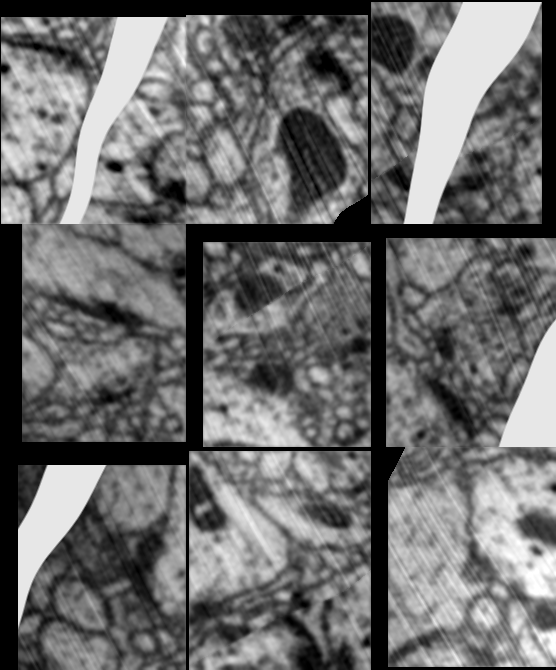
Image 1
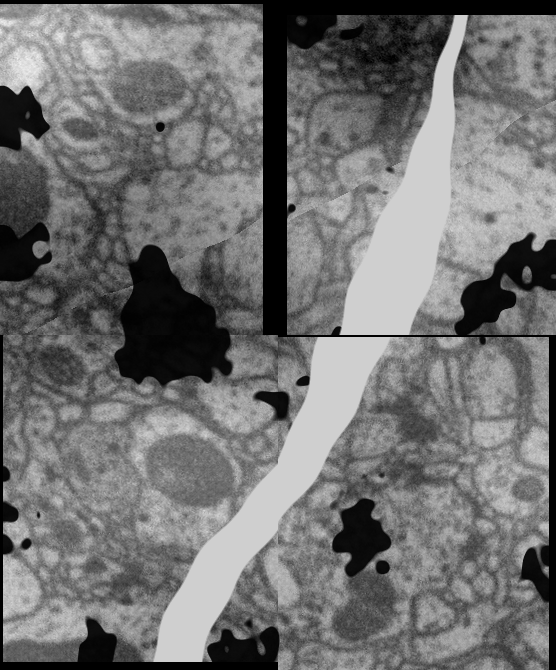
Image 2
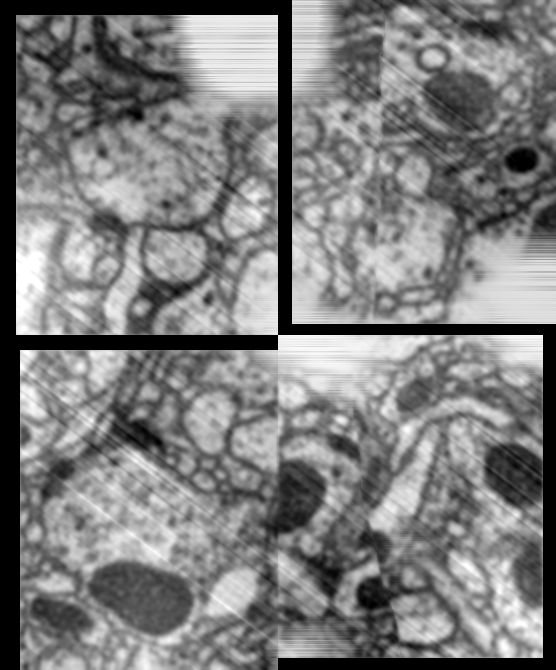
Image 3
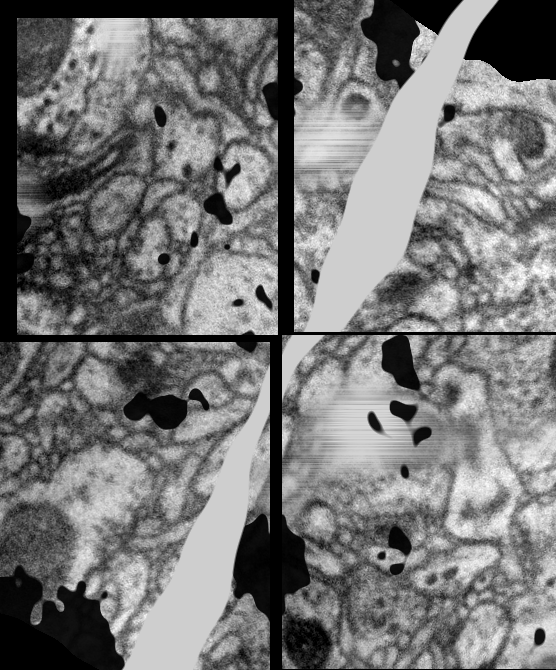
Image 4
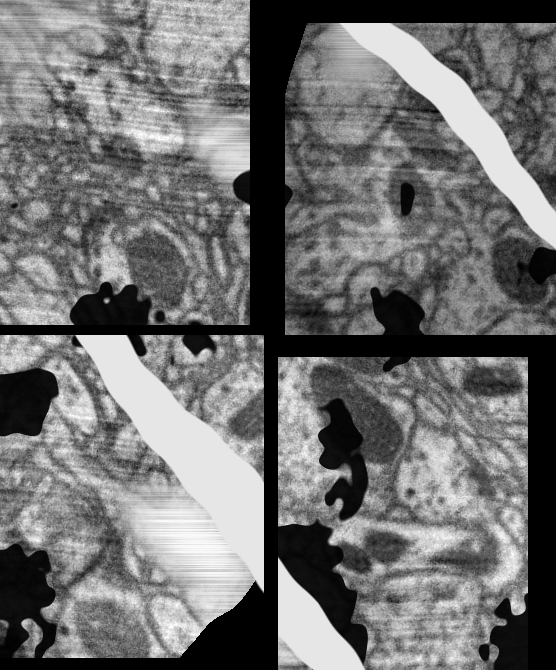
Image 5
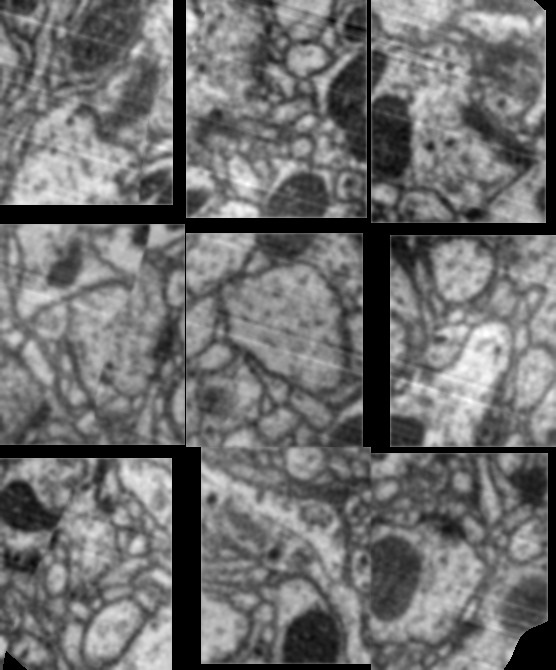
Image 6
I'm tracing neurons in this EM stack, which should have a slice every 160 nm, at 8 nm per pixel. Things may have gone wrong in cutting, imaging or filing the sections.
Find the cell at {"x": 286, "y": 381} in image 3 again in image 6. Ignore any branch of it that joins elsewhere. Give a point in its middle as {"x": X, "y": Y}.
{"x": 192, "y": 331}

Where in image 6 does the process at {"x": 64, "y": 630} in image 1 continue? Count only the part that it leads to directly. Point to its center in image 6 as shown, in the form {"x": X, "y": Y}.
{"x": 219, "y": 251}

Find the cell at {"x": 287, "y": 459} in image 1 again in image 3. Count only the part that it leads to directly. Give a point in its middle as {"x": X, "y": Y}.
{"x": 414, "y": 176}

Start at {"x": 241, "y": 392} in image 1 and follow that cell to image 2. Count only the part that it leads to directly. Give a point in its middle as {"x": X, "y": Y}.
{"x": 121, "y": 652}

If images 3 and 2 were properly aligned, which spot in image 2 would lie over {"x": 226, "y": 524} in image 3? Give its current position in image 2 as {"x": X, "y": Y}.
{"x": 302, "y": 521}

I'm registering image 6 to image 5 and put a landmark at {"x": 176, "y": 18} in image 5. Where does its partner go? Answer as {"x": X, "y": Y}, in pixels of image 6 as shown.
{"x": 331, "y": 334}

